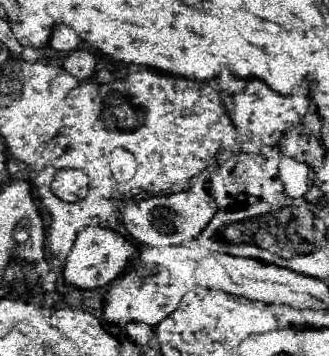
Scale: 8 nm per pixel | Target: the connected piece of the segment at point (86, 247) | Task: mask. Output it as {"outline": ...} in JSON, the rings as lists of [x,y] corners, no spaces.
{"outline":[[[97,226],[83,228],[77,234],[77,240],[73,242],[63,262],[63,278],[67,284],[73,284],[77,288],[85,288],[85,290],[101,288],[113,280],[113,276],[131,260],[133,254],[135,254],[135,248],[121,234],[113,230],[97,228]]]}

